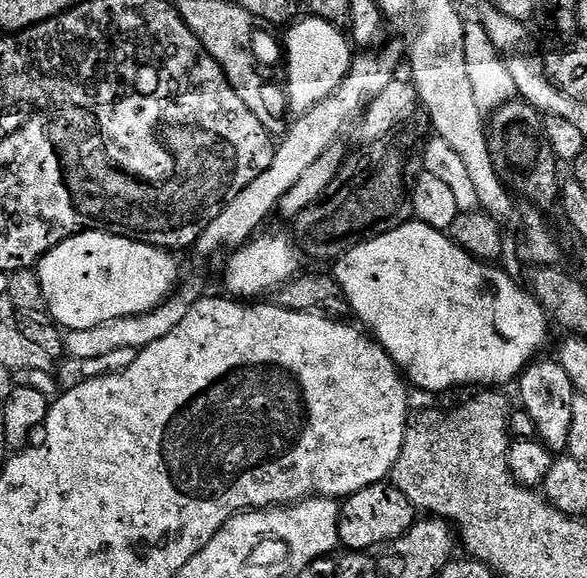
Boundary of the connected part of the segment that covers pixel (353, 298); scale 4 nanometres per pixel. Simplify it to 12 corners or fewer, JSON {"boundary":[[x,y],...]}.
{"boundary":[[406,221],[334,278],[413,388],[503,388],[538,300]]}

